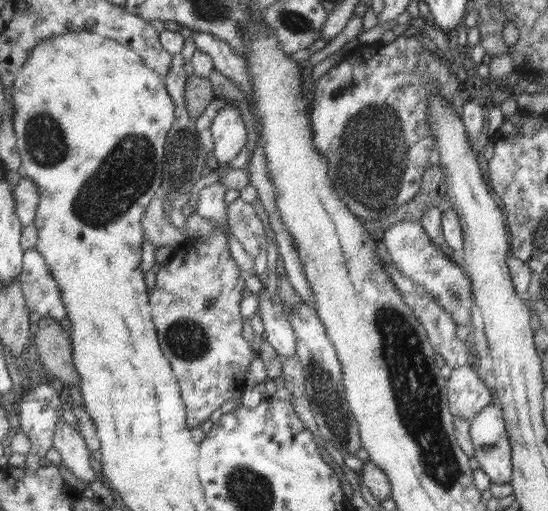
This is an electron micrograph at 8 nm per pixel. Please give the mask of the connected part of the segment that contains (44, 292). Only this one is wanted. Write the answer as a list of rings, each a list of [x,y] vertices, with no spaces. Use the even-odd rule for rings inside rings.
[[[35,248],[23,253],[23,267],[18,280],[30,312],[56,321],[61,321],[68,315],[57,281]]]

